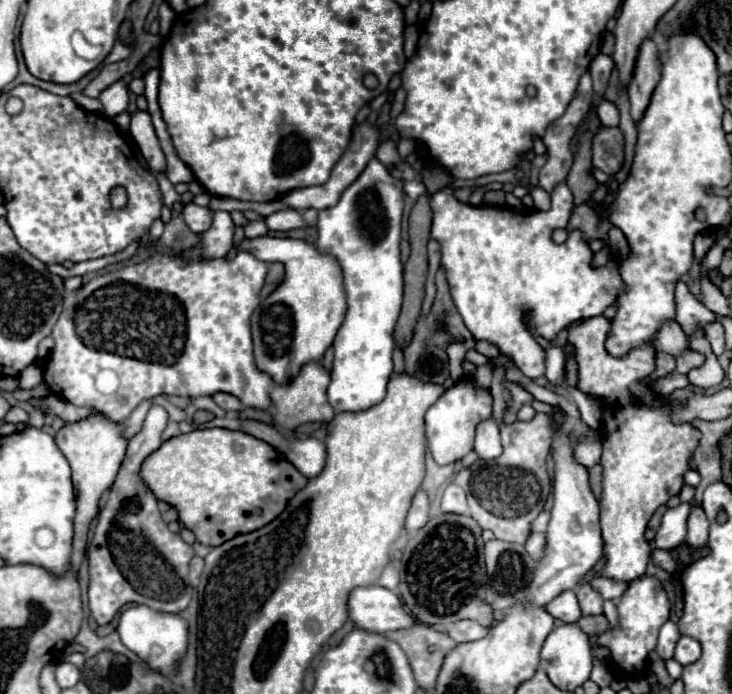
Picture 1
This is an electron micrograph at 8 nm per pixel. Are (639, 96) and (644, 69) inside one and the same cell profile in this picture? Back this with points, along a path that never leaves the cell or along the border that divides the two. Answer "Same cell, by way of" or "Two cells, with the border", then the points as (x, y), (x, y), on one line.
Same cell, by way of (643, 97)

